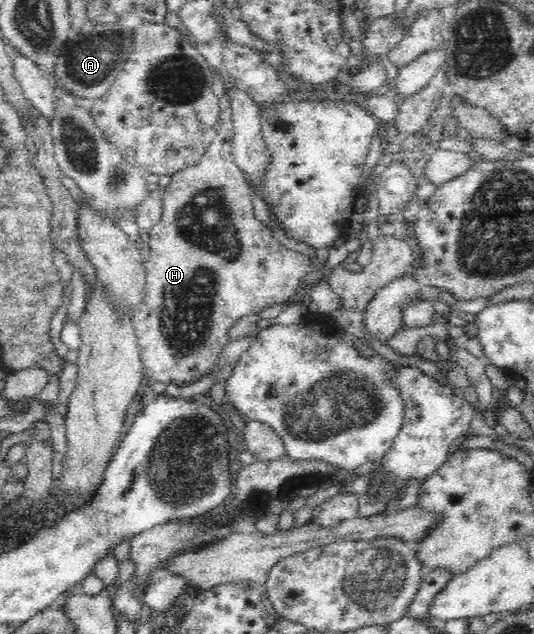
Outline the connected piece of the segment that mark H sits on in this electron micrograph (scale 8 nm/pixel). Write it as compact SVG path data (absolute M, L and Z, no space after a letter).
M228 90L220 96L221 128L218 137L194 166L171 175L170 184L162 189L160 222L145 232L148 236L146 298L131 321L150 382L188 386L202 380L233 341L230 330L238 320L248 314L260 314L262 310L288 300L302 284L303 278L320 268L320 263L311 262L307 255L283 246L274 238L272 230L256 219L250 184L231 155L235 136L232 102Z

